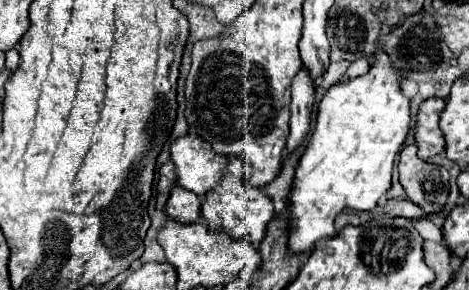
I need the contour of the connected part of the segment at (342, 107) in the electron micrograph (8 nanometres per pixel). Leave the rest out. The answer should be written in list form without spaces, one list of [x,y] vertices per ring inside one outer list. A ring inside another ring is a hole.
[[[378,47],[376,53],[374,53],[374,63],[372,63],[372,67],[370,67],[370,71],[368,71],[366,75],[362,75],[362,77],[354,77],[354,79],[344,81],[344,83],[336,83],[336,85],[332,85],[332,87],[328,89],[328,93],[324,95],[324,99],[320,101],[316,129],[314,129],[310,141],[306,143],[306,151],[304,151],[304,155],[300,157],[300,163],[298,163],[298,167],[296,167],[294,187],[292,187],[292,193],[290,193],[290,209],[292,209],[292,213],[290,213],[290,239],[288,239],[288,247],[290,247],[292,253],[304,253],[304,251],[312,249],[314,243],[316,243],[318,239],[332,237],[332,235],[334,235],[334,219],[336,219],[336,215],[338,215],[342,209],[350,207],[350,209],[358,209],[358,211],[370,211],[370,209],[374,209],[374,207],[378,205],[378,199],[390,189],[390,179],[392,179],[394,159],[396,159],[400,147],[404,145],[404,141],[406,141],[406,137],[408,137],[410,121],[412,121],[412,119],[410,119],[410,97],[406,97],[406,95],[402,93],[402,87],[400,87],[402,79],[404,79],[404,73],[402,73],[400,69],[394,69],[394,63],[390,61],[390,55],[388,55],[382,47]]]

